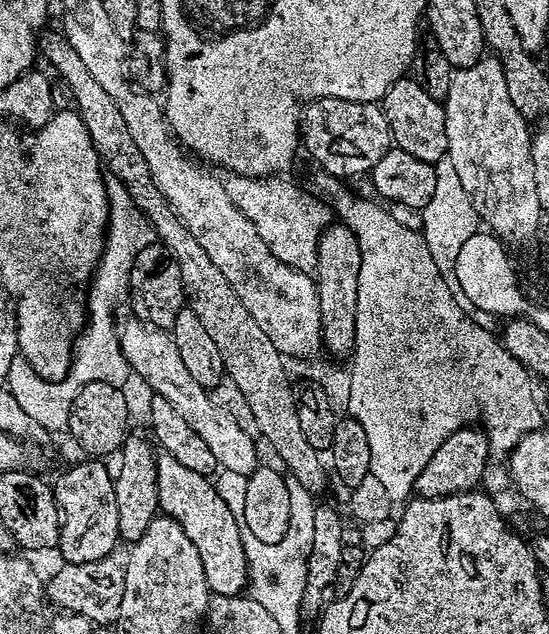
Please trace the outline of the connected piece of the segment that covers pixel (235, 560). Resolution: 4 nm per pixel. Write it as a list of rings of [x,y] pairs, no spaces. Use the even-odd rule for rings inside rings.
[[[157,452],[156,470],[161,510],[175,518],[198,547],[209,590],[222,595],[240,593],[248,585],[249,575],[241,518],[216,490],[213,478],[207,472],[188,466],[176,453]]]

